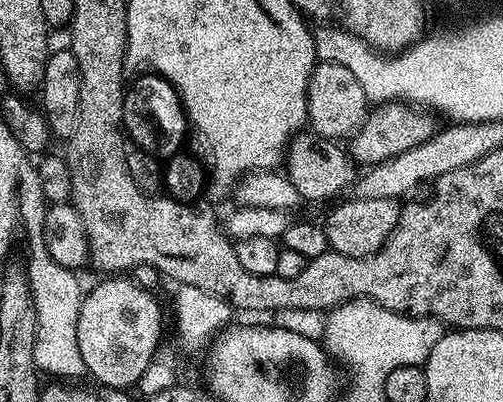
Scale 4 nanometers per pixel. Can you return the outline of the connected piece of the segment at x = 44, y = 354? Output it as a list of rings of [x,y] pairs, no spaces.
[[[36,245],[33,249],[32,260],[26,263],[26,270],[38,313],[38,337],[34,345],[37,368],[41,372],[49,371],[60,381],[76,381],[79,375],[87,376],[86,361],[82,361],[82,349],[78,349],[78,313],[82,290],[76,280],[77,272],[55,263],[42,245]]]

